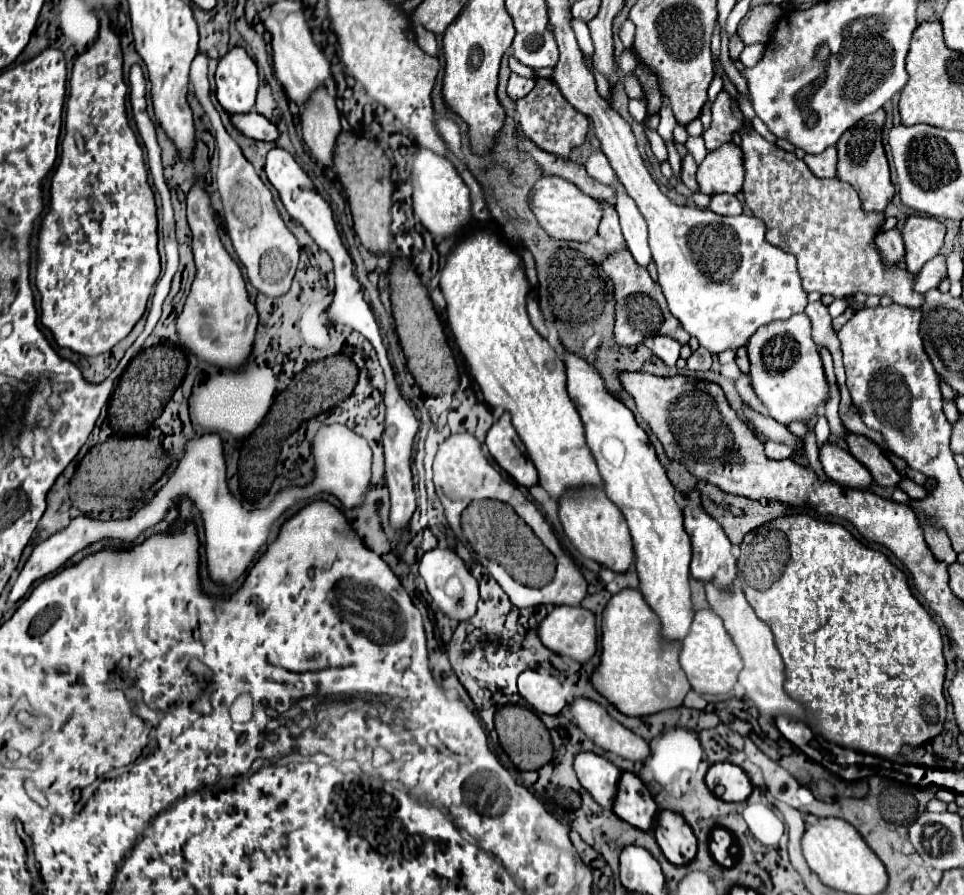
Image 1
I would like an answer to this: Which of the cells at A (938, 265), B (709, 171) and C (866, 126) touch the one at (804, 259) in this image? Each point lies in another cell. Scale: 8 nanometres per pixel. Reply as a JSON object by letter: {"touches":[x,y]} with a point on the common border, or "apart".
{"A":{"touches":[913,289]},"B":{"touches":[743,167]},"C":{"touches":[858,196]}}

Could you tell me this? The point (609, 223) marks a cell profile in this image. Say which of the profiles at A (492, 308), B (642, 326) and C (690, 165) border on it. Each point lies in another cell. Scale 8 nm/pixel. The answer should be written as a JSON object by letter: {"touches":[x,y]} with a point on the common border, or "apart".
{"A":"apart","B":{"touches":[617,251]},"C":"apart"}

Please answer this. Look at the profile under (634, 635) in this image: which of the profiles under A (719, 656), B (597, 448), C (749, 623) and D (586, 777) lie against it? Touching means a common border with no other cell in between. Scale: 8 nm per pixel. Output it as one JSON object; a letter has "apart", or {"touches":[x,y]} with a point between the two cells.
{"A":{"touches":[682,668]},"B":{"touches":[657,619]},"C":"apart","D":"apart"}

